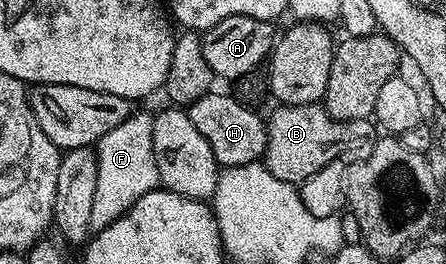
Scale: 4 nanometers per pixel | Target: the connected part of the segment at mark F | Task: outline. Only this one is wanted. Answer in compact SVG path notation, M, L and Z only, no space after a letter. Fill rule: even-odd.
M133 112L126 123L118 123L114 131L106 131L94 148L98 159L98 188L94 191L94 208L90 214L92 229L105 229L114 223L142 195L161 188L158 166L154 161L153 136L151 135L153 114Z

